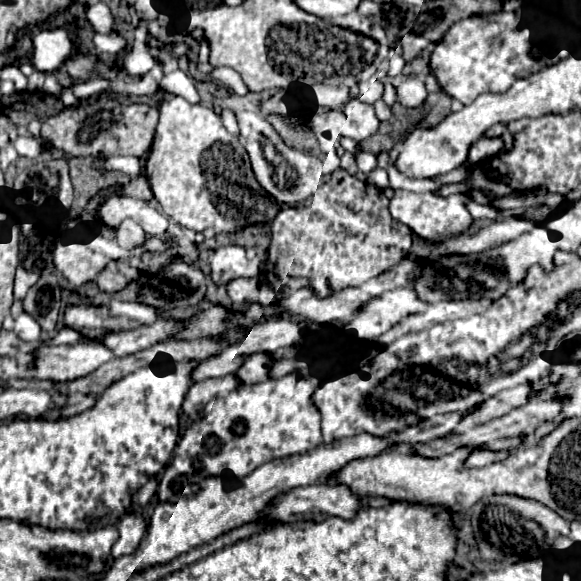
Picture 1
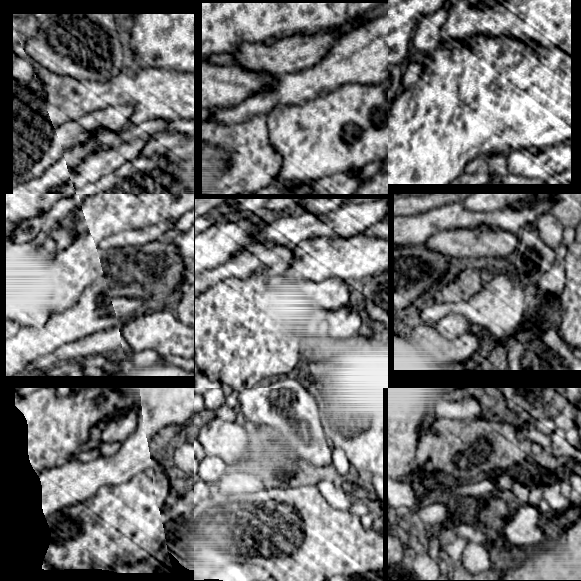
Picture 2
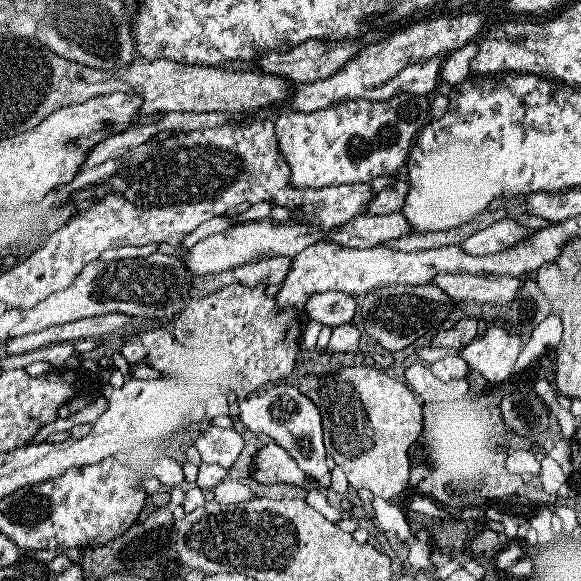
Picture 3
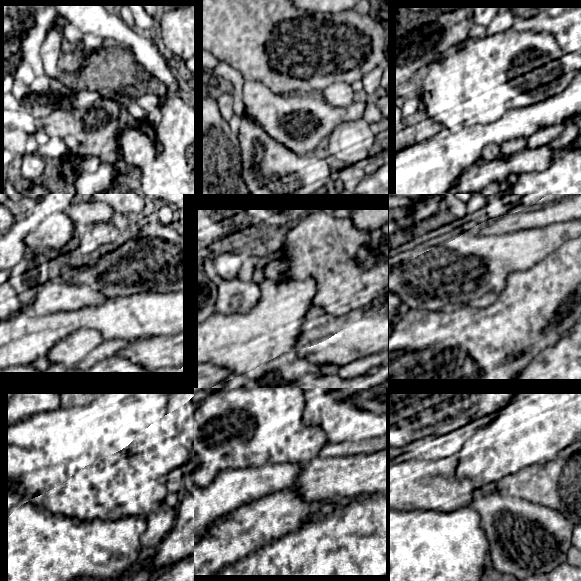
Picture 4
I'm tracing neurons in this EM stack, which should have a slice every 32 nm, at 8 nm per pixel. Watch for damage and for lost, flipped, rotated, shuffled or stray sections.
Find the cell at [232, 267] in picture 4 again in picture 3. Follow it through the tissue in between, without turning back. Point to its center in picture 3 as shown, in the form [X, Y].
[344, 338]

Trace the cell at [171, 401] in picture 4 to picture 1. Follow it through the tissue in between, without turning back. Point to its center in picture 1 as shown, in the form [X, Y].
[200, 393]

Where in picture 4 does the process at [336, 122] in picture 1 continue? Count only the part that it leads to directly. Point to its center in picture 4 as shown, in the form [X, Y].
[351, 143]

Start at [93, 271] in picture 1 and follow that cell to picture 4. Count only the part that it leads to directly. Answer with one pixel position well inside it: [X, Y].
[56, 231]

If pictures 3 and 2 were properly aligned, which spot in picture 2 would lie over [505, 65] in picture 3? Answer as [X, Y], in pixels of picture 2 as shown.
[475, 28]

